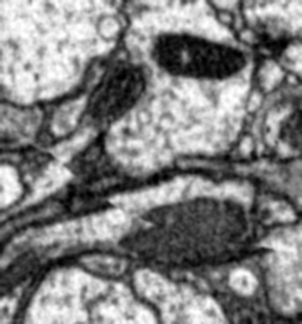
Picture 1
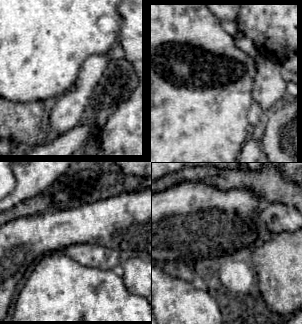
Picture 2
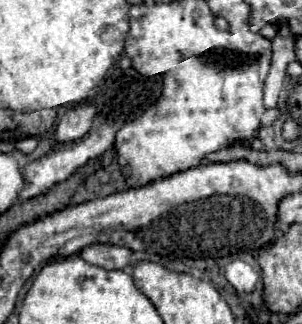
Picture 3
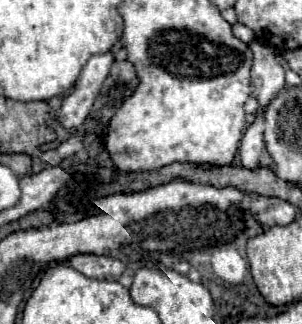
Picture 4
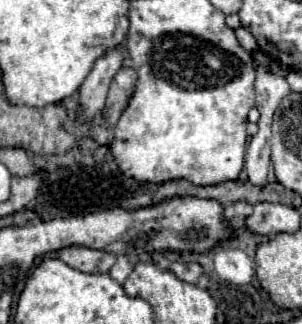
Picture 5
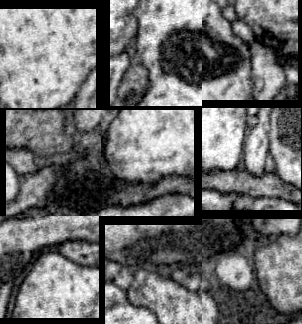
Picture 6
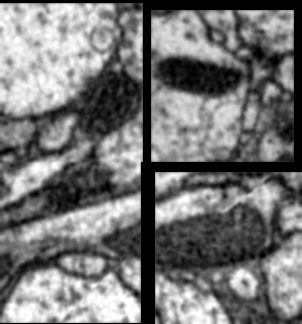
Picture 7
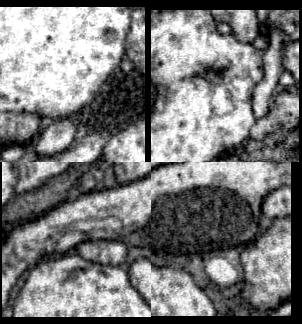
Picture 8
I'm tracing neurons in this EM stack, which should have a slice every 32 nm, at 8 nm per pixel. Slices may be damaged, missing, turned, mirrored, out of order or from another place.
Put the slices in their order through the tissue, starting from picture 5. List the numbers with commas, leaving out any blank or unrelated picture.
5, 6, 4, 2, 1, 7, 3, 8

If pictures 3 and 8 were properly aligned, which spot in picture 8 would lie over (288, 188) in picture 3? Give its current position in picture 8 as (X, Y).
(269, 183)

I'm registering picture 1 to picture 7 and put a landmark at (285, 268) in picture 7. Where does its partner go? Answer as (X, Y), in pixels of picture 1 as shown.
(283, 268)

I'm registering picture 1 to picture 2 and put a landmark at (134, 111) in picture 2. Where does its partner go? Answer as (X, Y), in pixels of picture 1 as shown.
(136, 115)

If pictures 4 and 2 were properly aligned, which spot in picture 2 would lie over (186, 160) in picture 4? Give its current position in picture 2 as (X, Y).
(193, 168)

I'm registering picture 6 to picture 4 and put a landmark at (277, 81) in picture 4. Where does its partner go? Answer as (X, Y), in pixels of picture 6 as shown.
(278, 80)

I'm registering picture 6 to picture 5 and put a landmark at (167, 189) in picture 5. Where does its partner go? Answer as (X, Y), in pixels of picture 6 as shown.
(159, 191)

